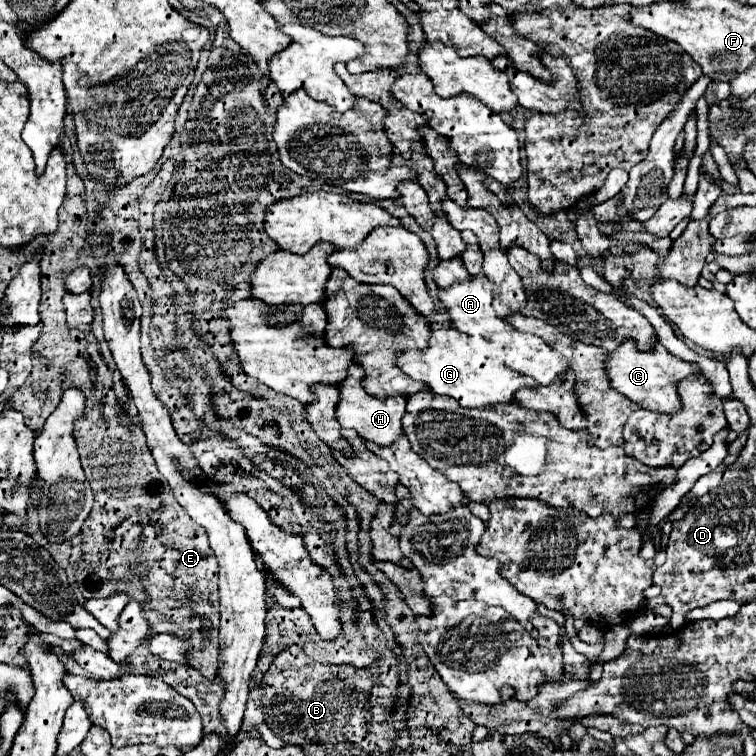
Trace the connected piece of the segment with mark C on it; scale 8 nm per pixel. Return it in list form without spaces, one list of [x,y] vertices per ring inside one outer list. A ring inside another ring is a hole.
[[[623,341],[619,345],[619,349],[609,351],[605,369],[607,369],[607,377],[611,381],[611,387],[617,389],[621,395],[625,395],[627,399],[631,399],[633,403],[637,403],[643,409],[669,413],[669,415],[673,415],[675,411],[681,409],[681,399],[677,395],[675,383],[679,379],[699,371],[697,365],[681,361],[679,357],[671,355],[663,345],[653,347],[649,351],[639,351],[639,349],[635,349],[633,341]]]

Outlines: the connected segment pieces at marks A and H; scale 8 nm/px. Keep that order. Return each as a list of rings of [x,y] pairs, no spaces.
[[[477,273],[469,281],[453,283],[449,289],[439,289],[439,301],[447,309],[449,321],[455,329],[469,333],[469,335],[481,335],[487,341],[491,341],[493,345],[501,347],[507,353],[507,361],[509,361],[511,369],[533,377],[537,383],[547,385],[553,381],[553,377],[557,377],[569,369],[567,361],[563,357],[559,357],[559,353],[553,351],[541,337],[529,335],[529,333],[519,333],[517,329],[513,329],[509,323],[505,323],[503,319],[499,319],[495,315],[495,311],[491,307],[493,283],[489,281],[489,277],[485,277],[485,273]]]
[[[351,365],[347,369],[345,381],[339,385],[339,403],[335,409],[335,417],[341,423],[341,427],[355,429],[361,439],[373,441],[377,445],[391,445],[395,443],[401,435],[401,417],[405,415],[405,397],[387,397],[387,399],[377,399],[369,393],[365,393],[363,385],[363,369],[361,365]]]

